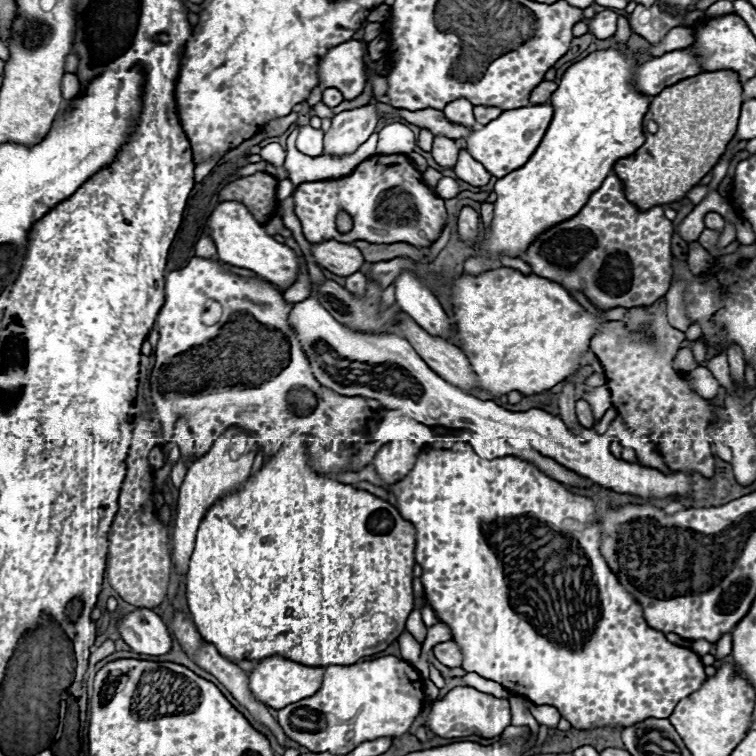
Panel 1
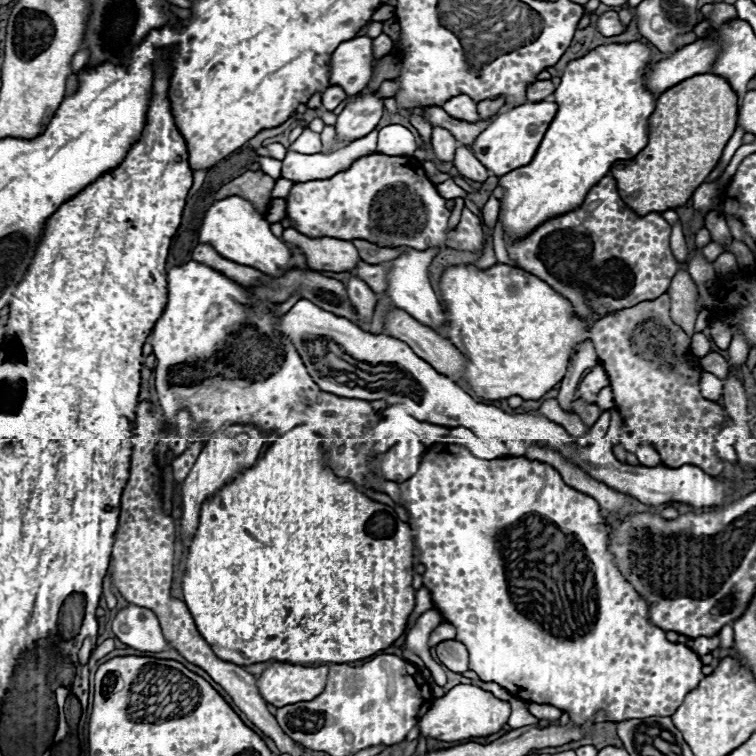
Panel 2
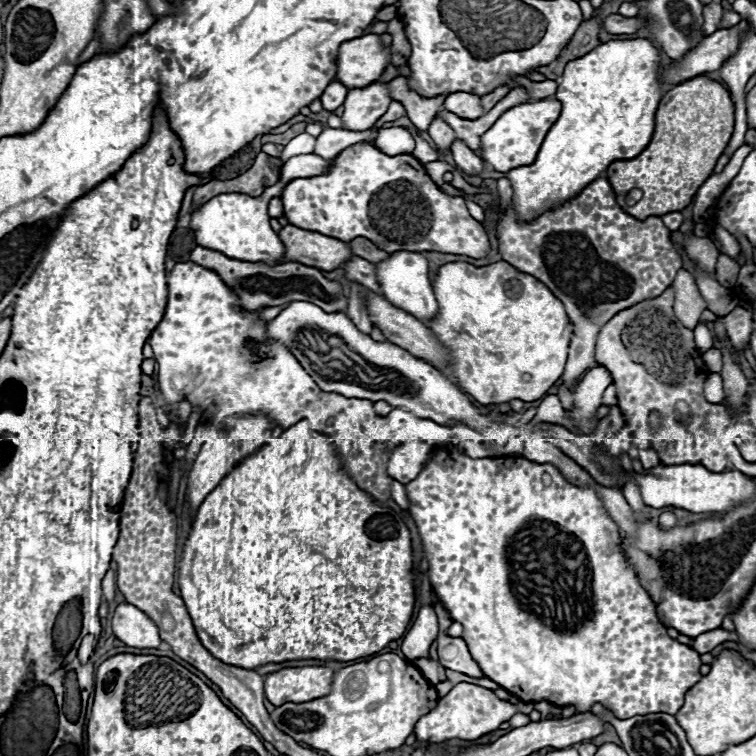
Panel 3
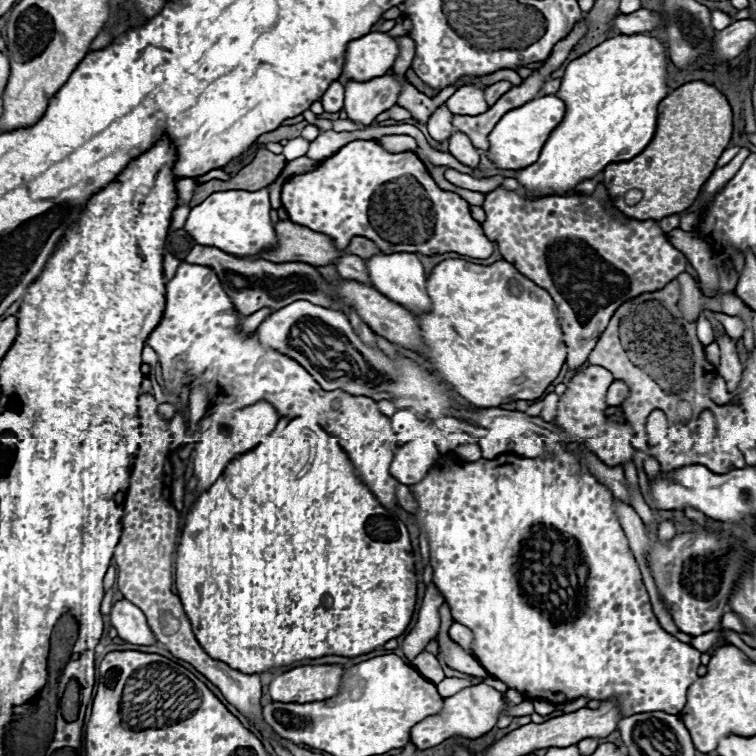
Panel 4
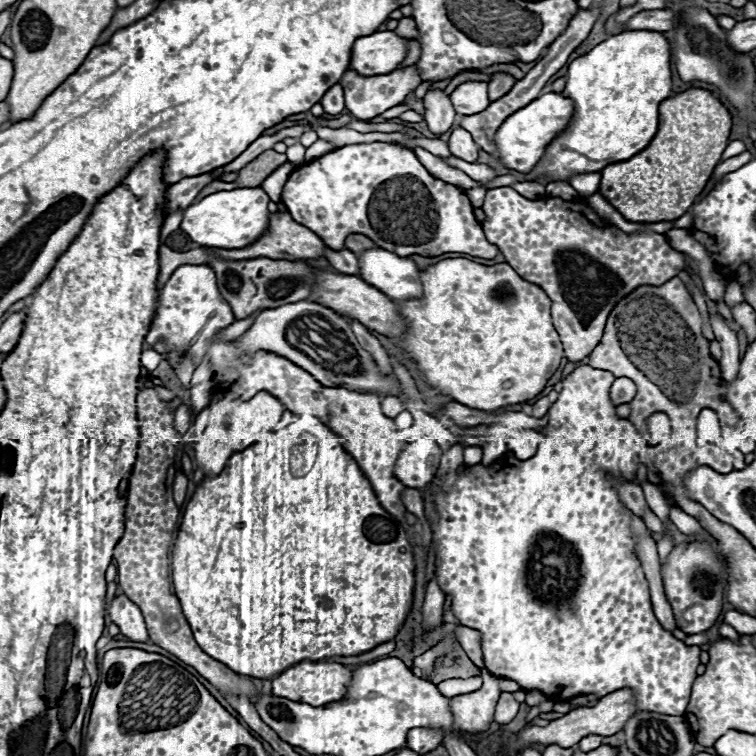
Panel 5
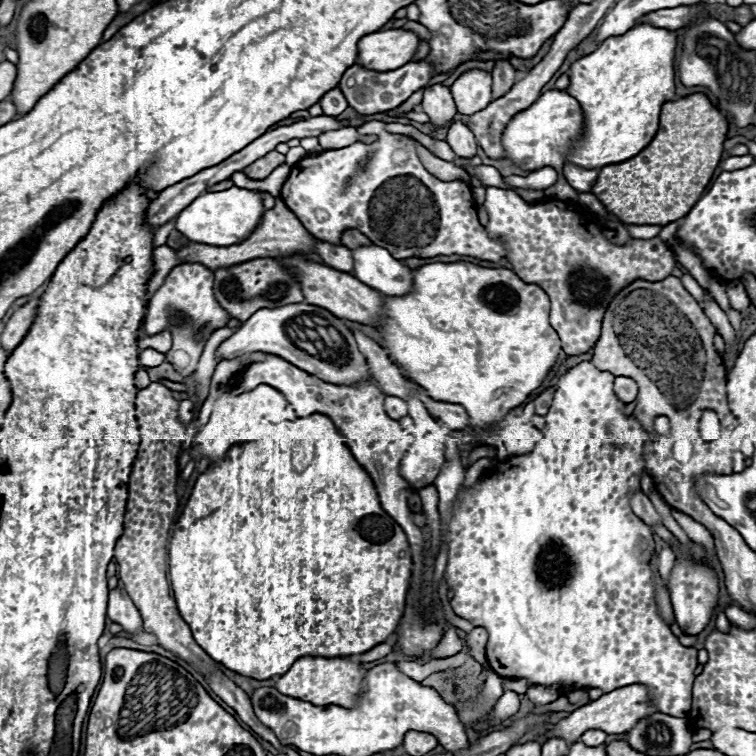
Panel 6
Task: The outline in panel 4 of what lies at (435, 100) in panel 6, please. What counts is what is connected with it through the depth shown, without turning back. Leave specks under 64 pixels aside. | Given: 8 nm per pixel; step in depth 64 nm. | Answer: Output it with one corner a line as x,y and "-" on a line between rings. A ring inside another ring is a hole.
442,104
428,120
428,132
436,142
444,142
454,134
452,126
452,112

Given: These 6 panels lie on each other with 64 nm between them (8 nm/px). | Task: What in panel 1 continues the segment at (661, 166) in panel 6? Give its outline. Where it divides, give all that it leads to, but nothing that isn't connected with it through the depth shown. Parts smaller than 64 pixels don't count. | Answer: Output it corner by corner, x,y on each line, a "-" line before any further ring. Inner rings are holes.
732,70
700,72
656,94
644,120
654,120
658,132
646,132
646,142
632,156
618,160
614,166
614,172
624,182
626,198
640,210
682,200
686,192
718,164
736,134
740,108
742,84

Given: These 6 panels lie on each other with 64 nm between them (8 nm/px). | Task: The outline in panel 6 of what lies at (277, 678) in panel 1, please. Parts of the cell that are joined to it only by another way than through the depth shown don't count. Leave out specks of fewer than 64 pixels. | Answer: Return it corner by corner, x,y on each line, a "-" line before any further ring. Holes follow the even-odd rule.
304,656
292,664
292,668
282,674
276,680
276,688
280,694
298,698
304,702
312,702
314,706
328,706
328,704
338,704
338,706
354,706
356,704
356,694
362,690
364,684
364,674
366,668
362,664
344,660
344,658
310,658

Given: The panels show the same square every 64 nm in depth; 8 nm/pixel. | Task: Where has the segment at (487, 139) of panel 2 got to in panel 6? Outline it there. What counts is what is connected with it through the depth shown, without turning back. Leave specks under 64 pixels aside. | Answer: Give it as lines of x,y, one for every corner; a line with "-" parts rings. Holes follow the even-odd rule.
548,90
544,92
530,108
518,112
502,132
502,146
506,158
520,166
522,170
538,170
542,166
552,166
560,170
564,162
564,154
572,148
572,140
580,136
584,126
580,104
566,94
564,90

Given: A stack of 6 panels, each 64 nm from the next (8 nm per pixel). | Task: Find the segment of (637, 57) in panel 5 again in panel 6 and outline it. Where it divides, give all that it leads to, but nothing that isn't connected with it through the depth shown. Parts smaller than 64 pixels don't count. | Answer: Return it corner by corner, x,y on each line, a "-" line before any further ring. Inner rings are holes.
640,24
622,36
606,38
592,54
576,60
570,66
570,86
566,92
576,98
584,112
584,132
574,140
564,164
576,164
586,170
598,170
608,164
624,162
642,152
658,130
658,114
664,102
674,100
674,48
676,34
672,30

